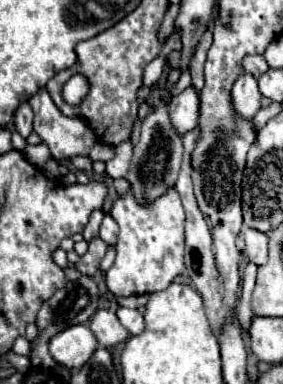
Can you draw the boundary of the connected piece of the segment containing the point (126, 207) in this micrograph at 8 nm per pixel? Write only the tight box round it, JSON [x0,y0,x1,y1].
[106,187,186,297]

